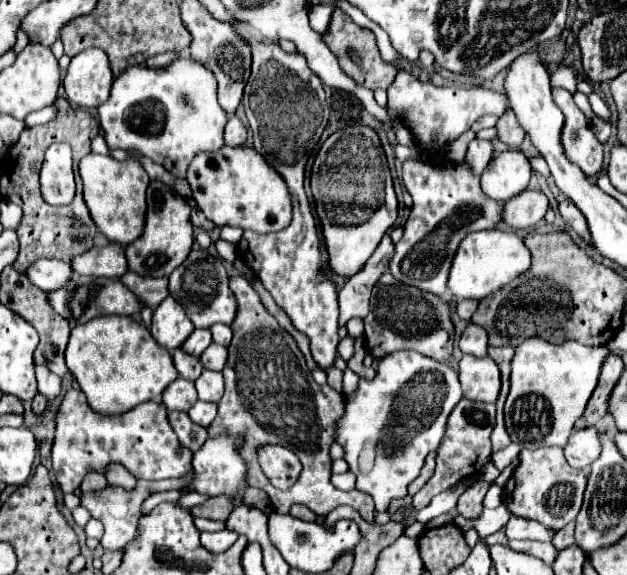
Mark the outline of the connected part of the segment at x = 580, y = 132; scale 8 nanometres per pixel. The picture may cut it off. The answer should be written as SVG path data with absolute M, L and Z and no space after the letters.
M552 88L552 94L554 94L554 102L560 106L560 110L566 116L564 150L568 158L572 158L572 162L578 162L584 174L598 174L604 156L604 148L600 140L592 132L582 110L574 104L574 98L568 90Z

